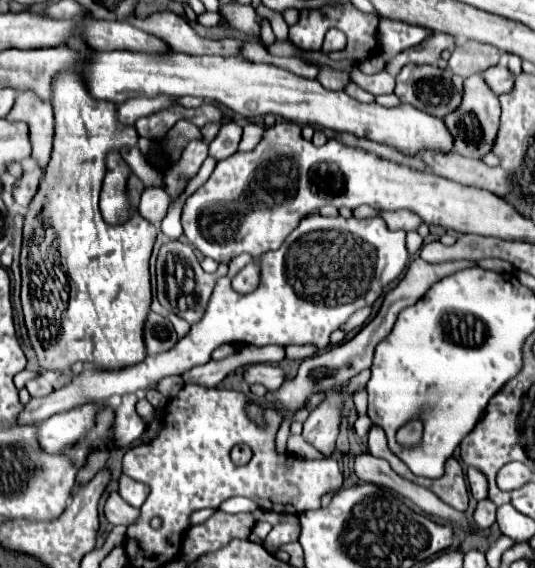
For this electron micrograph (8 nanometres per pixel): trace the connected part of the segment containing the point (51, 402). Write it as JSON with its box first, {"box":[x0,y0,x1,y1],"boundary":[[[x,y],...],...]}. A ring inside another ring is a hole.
{"box":[18,213,408,423],"boundary":[[[314,213],[302,219],[280,249],[268,251],[256,259],[260,267],[260,285],[252,293],[240,295],[230,283],[248,263],[254,263],[254,257],[248,253],[230,261],[230,273],[216,283],[202,321],[192,325],[190,333],[168,353],[158,353],[156,357],[146,357],[140,365],[114,371],[88,367],[66,387],[48,397],[32,399],[24,407],[24,413],[20,413],[18,423],[40,423],[54,413],[90,401],[108,401],[114,395],[142,391],[164,377],[182,375],[196,365],[208,363],[210,353],[222,343],[236,341],[258,347],[314,343],[318,349],[326,349],[332,331],[336,331],[354,311],[372,305],[382,295],[384,287],[402,275],[408,265],[406,231],[390,231],[382,217],[332,219]]]}

